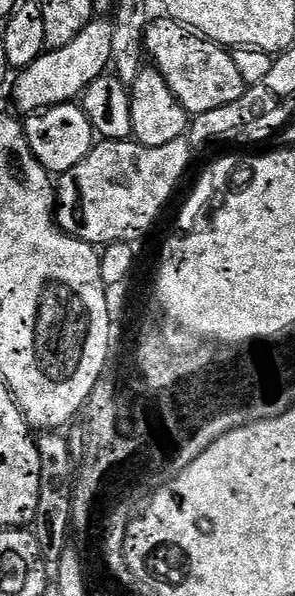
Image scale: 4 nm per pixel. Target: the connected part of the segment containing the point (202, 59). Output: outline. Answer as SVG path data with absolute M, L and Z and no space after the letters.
M160 17L150 22L145 31L144 50L182 107L192 116L229 105L247 90L247 84L226 48L189 32L174 19Z

